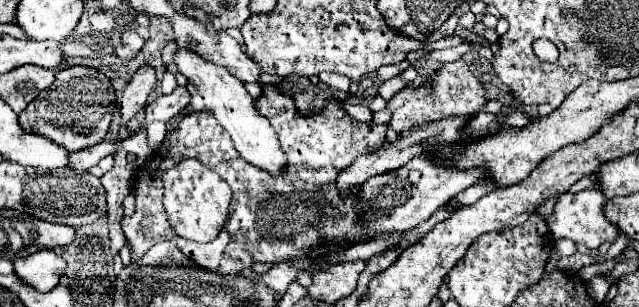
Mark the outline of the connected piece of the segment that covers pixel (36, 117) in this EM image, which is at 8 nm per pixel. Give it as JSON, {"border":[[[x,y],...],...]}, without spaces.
{"border":[[[72,66],[56,72],[54,84],[42,90],[42,94],[38,94],[38,98],[34,98],[34,102],[22,110],[18,122],[26,132],[42,134],[54,144],[70,152],[78,152],[104,140],[114,108],[116,96],[108,76],[88,66]]]}

